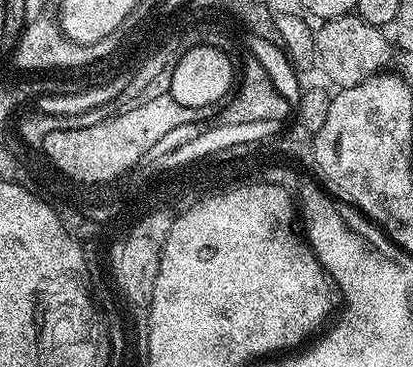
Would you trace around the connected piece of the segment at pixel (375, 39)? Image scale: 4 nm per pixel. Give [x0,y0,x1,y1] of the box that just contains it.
[315,17,395,89]

